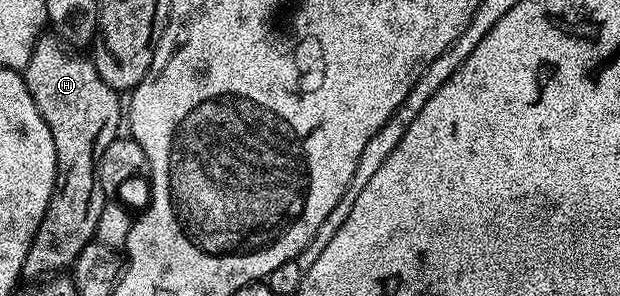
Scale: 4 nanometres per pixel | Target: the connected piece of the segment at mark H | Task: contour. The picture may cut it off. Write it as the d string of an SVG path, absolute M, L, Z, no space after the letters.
M55 33L41 34L36 40L36 47L28 56L28 64L23 67L22 74L26 89L30 89L30 97L34 97L34 105L38 113L46 121L50 129L50 137L54 137L54 153L56 154L56 188L48 202L46 213L38 225L32 238L30 249L26 253L23 278L39 280L41 277L52 277L64 273L75 263L78 253L86 249L88 243L96 238L98 219L106 204L106 196L98 181L96 163L102 161L102 153L106 153L106 145L116 138L119 115L122 112L121 96L102 77L98 77L98 69L91 58L88 59L79 50L65 44Z

